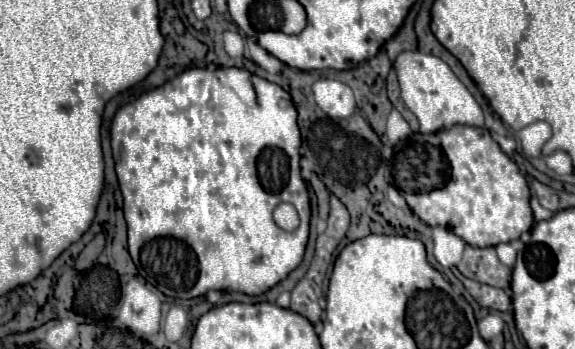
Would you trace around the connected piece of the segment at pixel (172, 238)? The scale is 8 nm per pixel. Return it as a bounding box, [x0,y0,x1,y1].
[110,68,310,298]

